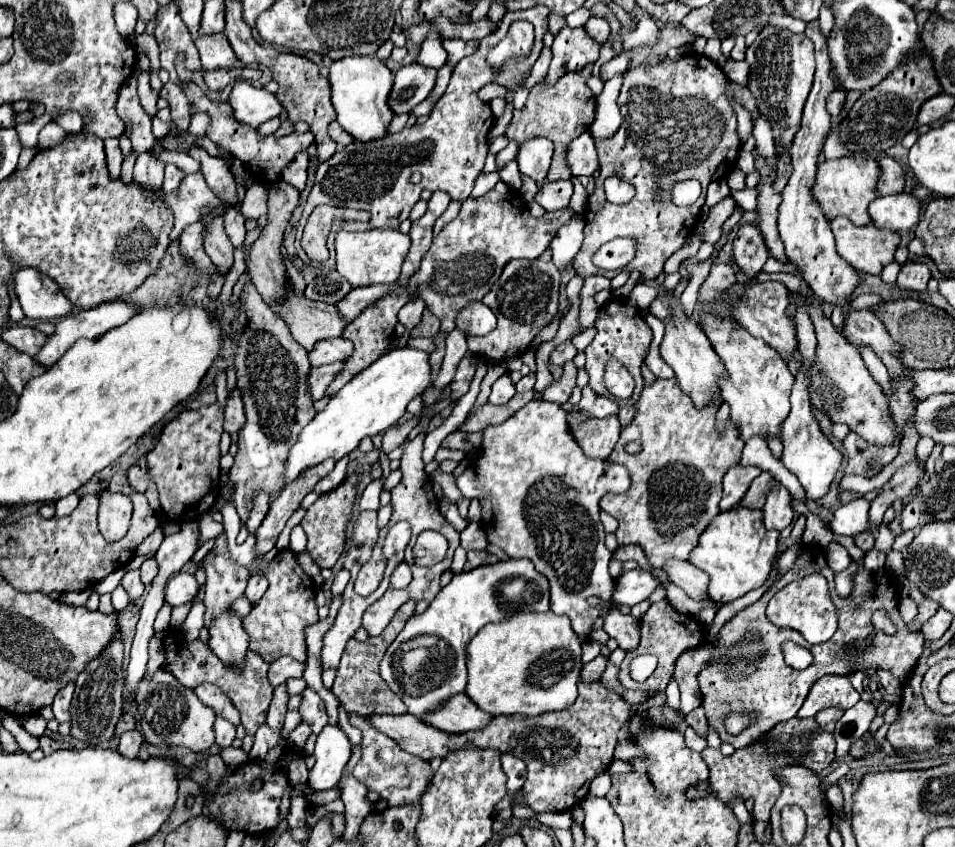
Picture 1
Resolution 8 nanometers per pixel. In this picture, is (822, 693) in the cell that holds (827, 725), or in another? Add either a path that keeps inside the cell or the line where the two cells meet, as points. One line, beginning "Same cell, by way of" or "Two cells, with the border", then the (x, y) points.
Two cells, with the border (814, 718), (814, 715), (816, 715), (818, 711), (821, 711), (825, 708), (840, 708), (844, 711)

